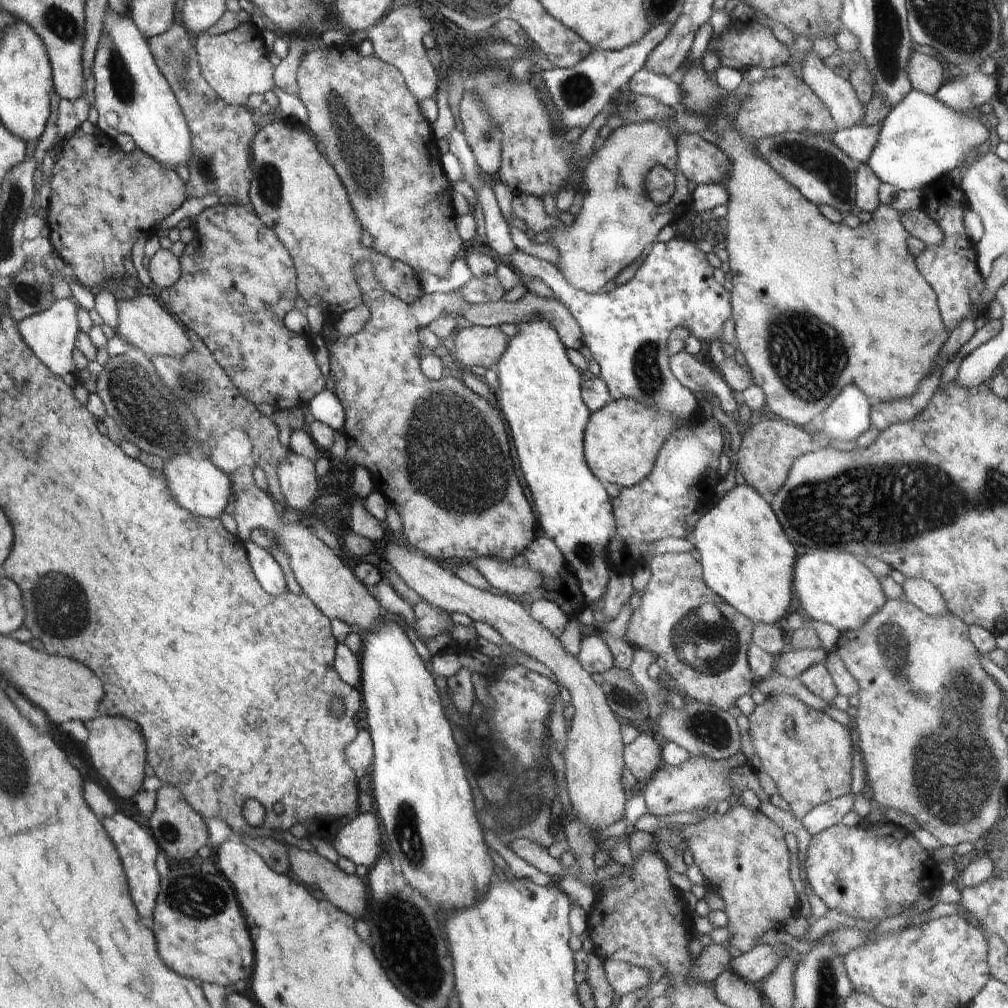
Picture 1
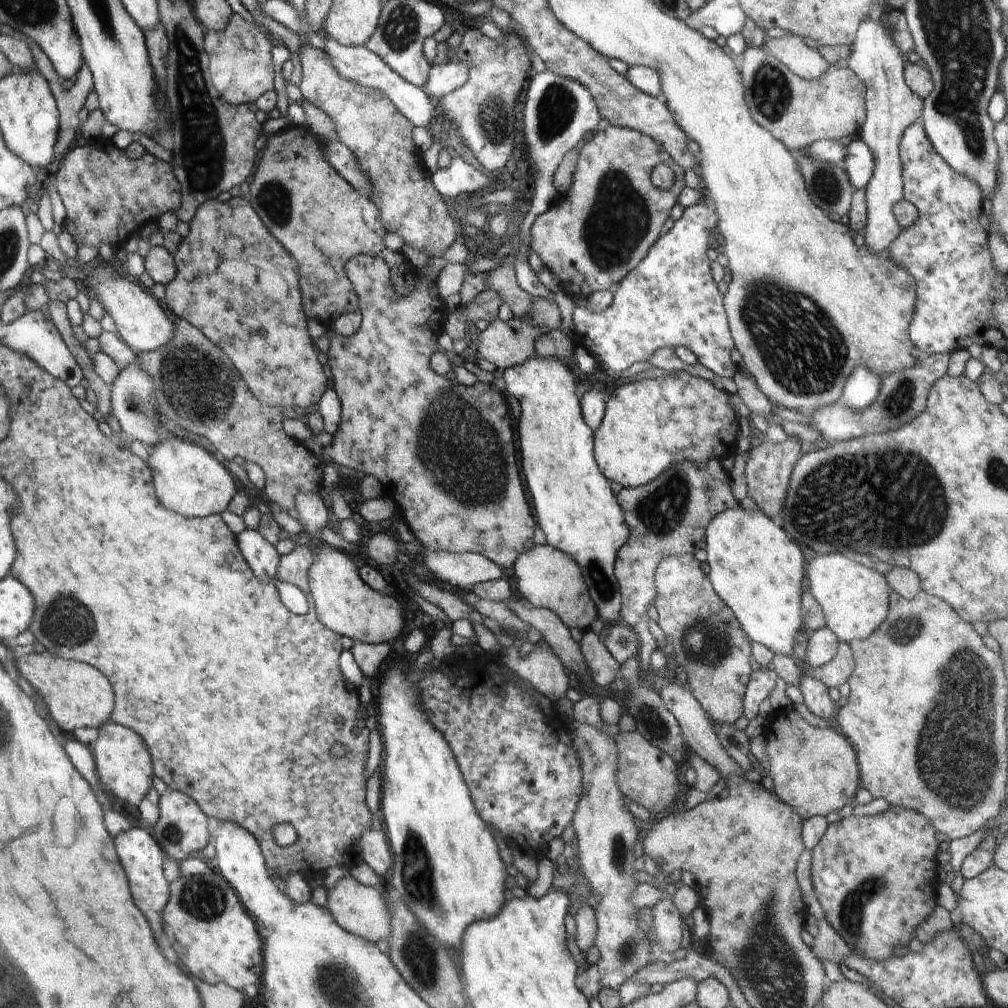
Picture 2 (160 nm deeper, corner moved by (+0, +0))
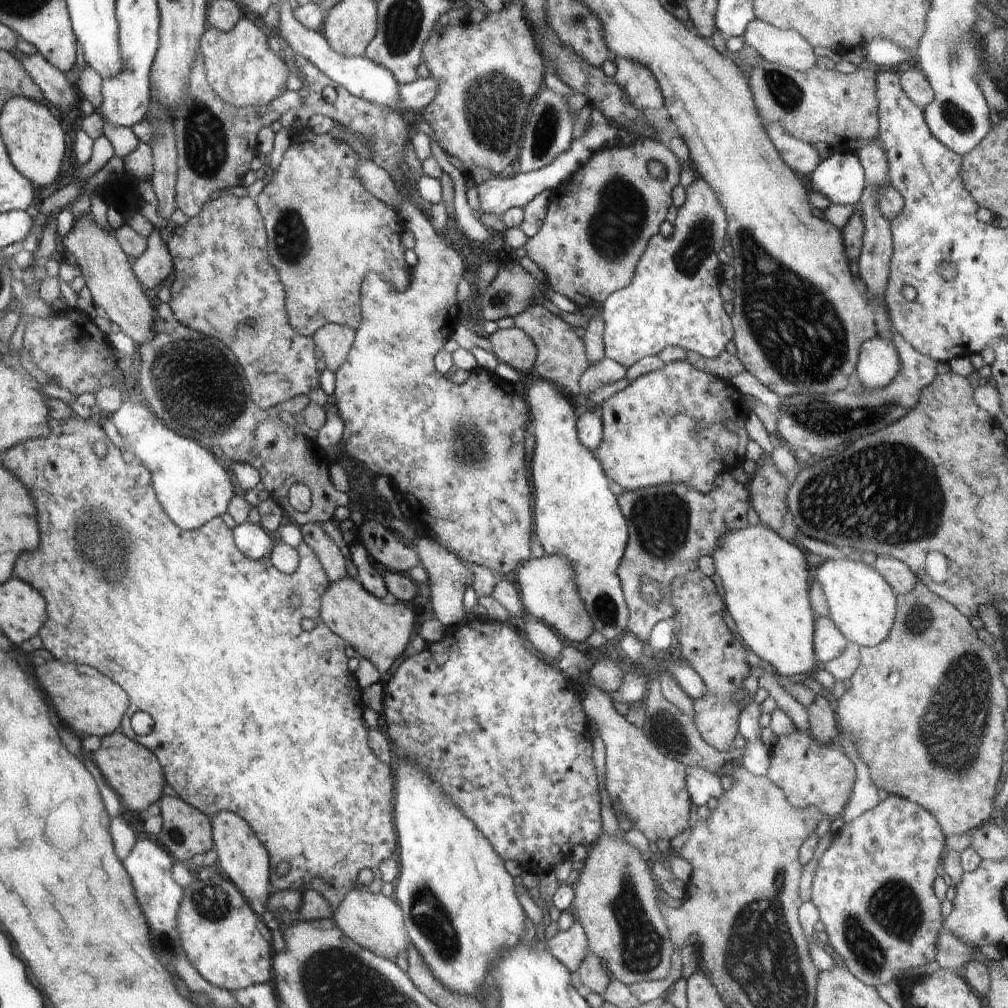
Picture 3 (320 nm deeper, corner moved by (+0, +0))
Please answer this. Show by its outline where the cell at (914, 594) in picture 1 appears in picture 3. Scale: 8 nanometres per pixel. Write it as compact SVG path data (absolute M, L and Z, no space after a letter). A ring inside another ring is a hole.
M879 556L873 567L886 579L896 595L906 594L917 581L908 565L894 557Z

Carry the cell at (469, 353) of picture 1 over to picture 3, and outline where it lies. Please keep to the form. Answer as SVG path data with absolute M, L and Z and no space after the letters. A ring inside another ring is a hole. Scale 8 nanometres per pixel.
M518 327L498 329L489 336L499 362L512 366L517 371L532 372L537 357L534 341Z

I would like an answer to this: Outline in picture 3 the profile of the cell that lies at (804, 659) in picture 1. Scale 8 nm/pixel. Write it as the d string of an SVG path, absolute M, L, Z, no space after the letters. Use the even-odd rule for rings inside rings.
M829 615L815 619L814 648L819 665L841 655L847 642L846 637L840 632Z

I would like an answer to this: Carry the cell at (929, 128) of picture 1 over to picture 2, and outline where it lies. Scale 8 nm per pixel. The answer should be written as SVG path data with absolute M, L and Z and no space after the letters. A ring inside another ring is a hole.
M856 138L847 145L843 167L850 184L857 190L864 190L875 170L875 158L861 138Z

